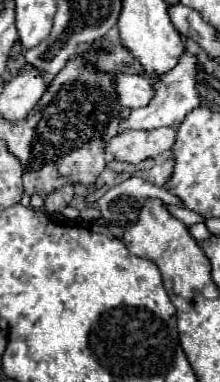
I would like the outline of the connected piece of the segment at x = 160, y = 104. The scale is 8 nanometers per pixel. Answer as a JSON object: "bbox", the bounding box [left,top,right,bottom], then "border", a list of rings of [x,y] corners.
{"bbox":[120,51,202,131],"border":[[[186,51],[180,59],[180,63],[174,67],[174,71],[166,73],[162,77],[162,83],[158,83],[156,87],[156,95],[152,97],[152,101],[146,107],[140,109],[132,109],[128,119],[120,121],[120,129],[136,129],[136,131],[148,131],[148,129],[158,129],[158,127],[170,127],[172,123],[180,123],[188,111],[196,109],[202,101],[202,95],[198,91],[198,57],[190,51]]]}

